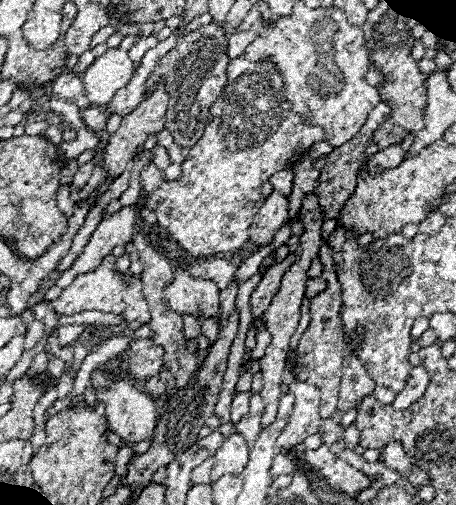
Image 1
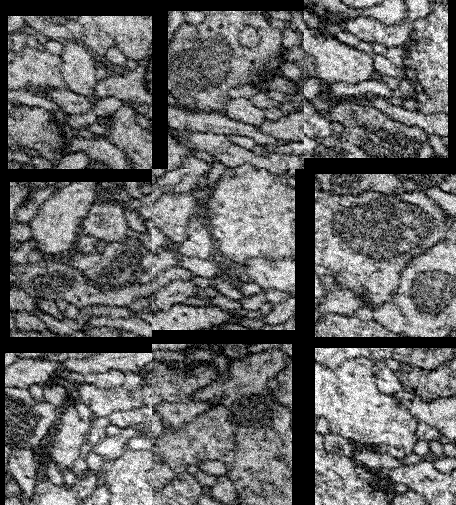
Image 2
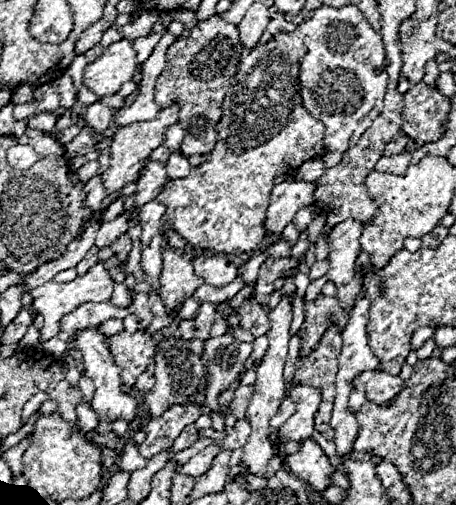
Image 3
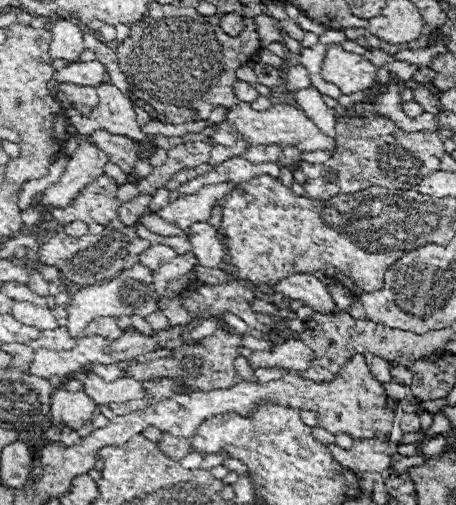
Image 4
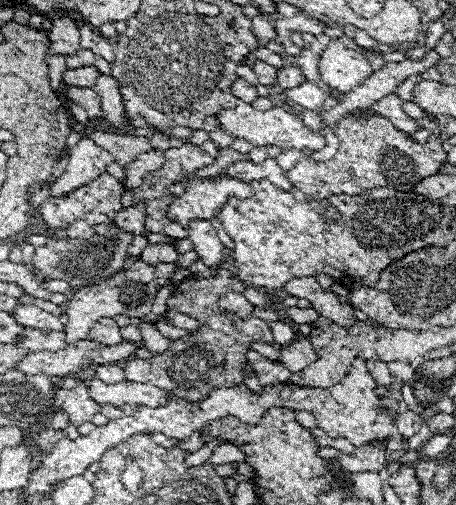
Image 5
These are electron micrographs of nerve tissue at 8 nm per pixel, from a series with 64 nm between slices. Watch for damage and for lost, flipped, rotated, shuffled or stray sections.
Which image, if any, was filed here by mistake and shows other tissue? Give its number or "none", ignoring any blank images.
none

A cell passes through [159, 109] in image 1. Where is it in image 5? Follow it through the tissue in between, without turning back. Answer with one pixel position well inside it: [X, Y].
[282, 128]

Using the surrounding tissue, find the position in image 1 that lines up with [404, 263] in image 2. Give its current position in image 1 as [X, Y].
[292, 99]

